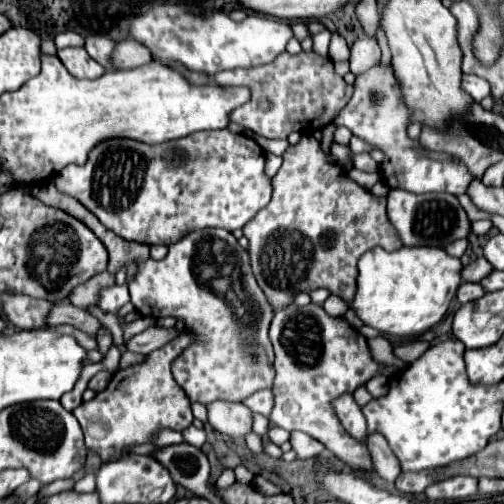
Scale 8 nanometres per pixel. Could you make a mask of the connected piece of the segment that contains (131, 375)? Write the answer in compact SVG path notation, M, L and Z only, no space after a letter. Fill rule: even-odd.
M189 333L169 341L165 347L149 353L143 363L113 373L109 381L111 385L107 385L107 389L97 393L95 399L81 403L73 415L85 433L85 447L93 449L101 461L107 463L111 459L121 459L127 455L127 449L131 445L149 443L163 429L187 429L193 421L193 413L189 407L189 397L173 379L171 365L195 341L197 337Z

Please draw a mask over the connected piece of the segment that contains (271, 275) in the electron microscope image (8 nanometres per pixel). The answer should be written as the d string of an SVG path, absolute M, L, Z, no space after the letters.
M303 135L297 145L291 145L289 151L285 151L283 165L273 177L273 197L269 205L243 227L243 235L249 239L253 275L275 311L291 305L295 295L311 293L319 287L329 289L333 295L339 295L349 303L355 295L359 257L373 249L373 245L383 247L385 251L401 249L397 235L393 235L393 227L389 227L385 197L371 195L367 189L351 183L339 165L327 163L327 155L321 151L319 141L313 135Z

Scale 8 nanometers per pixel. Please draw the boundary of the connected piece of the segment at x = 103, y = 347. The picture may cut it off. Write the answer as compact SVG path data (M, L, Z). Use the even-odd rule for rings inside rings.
M101 325L99 333L97 333L97 343L99 343L99 351L101 351L103 355L107 353L107 349L109 349L111 343L113 343L113 339L111 339L111 331L109 331L105 325Z

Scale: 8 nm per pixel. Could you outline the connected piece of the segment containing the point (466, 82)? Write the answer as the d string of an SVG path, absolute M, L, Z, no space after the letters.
M463 75L461 87L467 95L471 95L477 103L489 95L489 83L477 75Z

